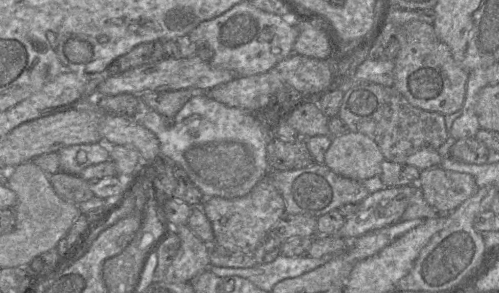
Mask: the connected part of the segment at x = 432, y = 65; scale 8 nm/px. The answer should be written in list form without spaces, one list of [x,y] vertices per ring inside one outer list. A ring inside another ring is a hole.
[[[413,20],[398,26],[400,45],[394,59],[393,87],[414,107],[449,115],[460,111],[466,93],[468,71],[454,60],[449,47],[435,33],[433,24]]]

